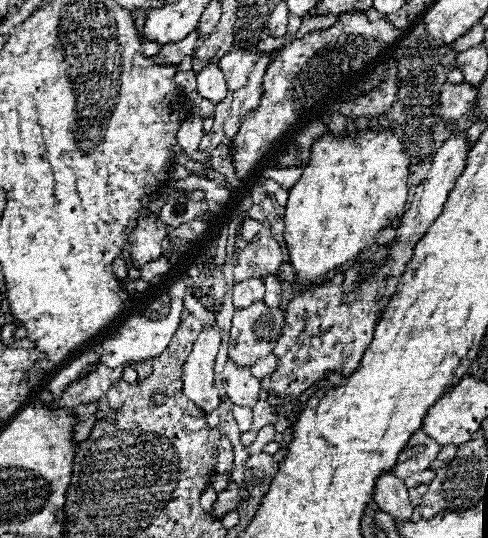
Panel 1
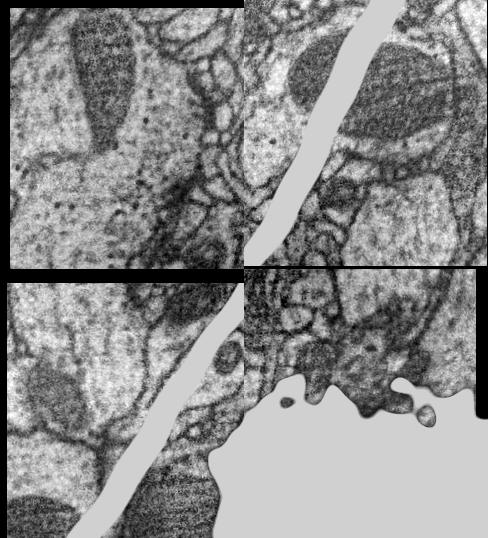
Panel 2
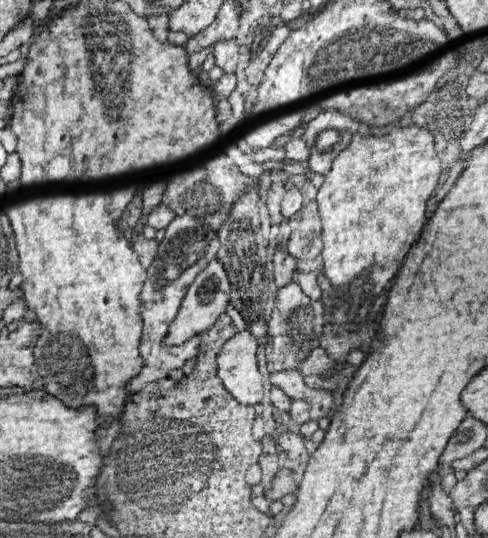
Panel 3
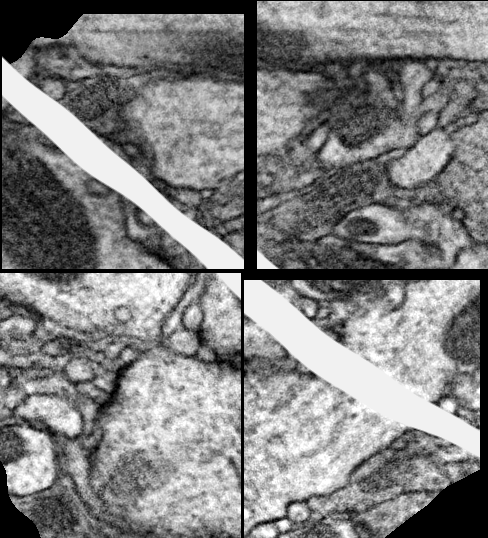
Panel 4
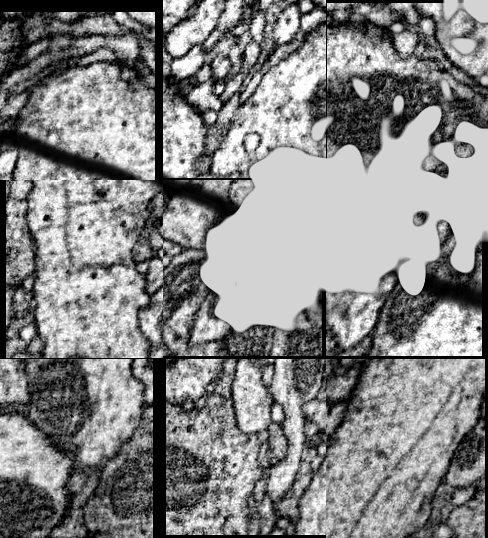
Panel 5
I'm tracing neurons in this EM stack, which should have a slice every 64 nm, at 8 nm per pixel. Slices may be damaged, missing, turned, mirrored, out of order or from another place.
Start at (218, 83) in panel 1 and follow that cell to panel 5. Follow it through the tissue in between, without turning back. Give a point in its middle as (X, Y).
(221, 66)

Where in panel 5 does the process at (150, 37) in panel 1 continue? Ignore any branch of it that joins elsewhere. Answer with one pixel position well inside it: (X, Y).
(203, 22)

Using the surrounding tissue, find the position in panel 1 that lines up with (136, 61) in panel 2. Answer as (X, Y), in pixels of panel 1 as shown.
(121, 55)

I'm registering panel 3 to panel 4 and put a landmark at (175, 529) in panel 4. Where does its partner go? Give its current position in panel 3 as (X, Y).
(42, 59)

